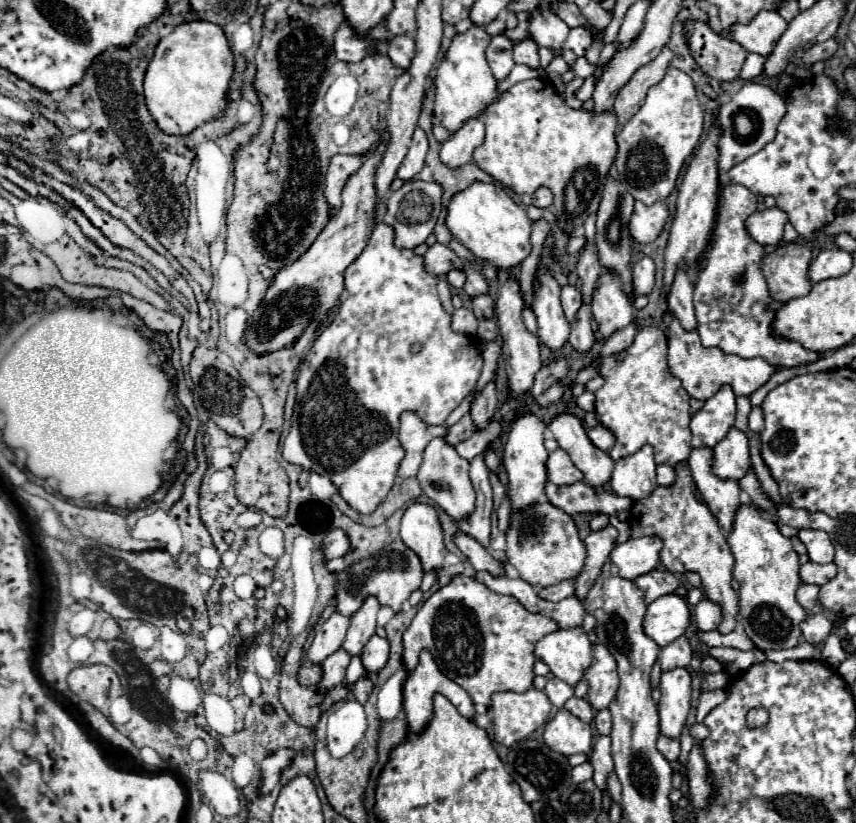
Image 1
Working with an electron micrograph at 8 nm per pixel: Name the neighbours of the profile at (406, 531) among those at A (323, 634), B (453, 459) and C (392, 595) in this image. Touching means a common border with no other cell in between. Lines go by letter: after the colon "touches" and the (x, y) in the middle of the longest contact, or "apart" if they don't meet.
A: apart
B: touches (436, 507)
C: touches (414, 552)

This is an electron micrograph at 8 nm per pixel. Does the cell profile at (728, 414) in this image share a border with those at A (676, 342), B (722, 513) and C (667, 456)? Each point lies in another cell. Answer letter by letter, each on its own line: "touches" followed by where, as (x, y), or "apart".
A: touches (720, 388)
B: touches (703, 446)
C: touches (690, 432)

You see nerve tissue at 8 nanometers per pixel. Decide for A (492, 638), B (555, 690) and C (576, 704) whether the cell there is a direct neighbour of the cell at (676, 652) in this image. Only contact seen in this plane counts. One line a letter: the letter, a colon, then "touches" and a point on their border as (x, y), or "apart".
A: apart
B: apart
C: apart

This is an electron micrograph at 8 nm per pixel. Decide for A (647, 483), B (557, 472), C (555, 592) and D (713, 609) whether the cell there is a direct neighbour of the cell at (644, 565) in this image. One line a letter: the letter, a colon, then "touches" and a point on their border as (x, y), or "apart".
A: apart
B: apart
C: apart
D: apart

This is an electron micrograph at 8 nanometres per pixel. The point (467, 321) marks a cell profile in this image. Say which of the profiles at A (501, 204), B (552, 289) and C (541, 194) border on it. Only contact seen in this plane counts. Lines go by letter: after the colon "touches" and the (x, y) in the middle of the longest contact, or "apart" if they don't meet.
A: apart
B: apart
C: apart

